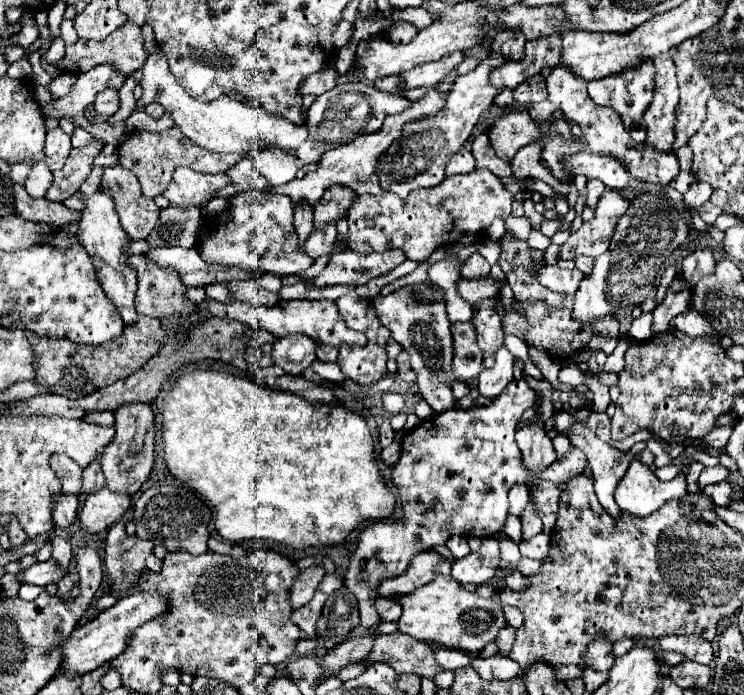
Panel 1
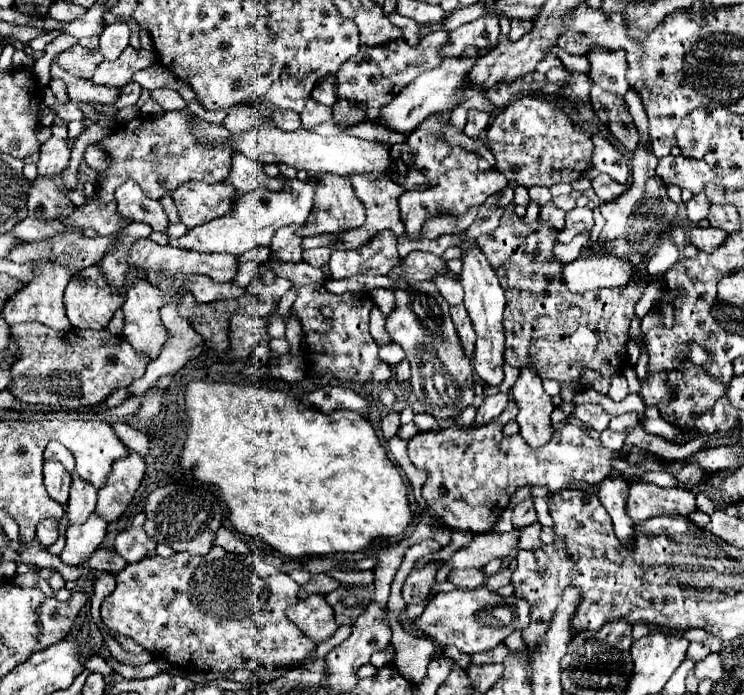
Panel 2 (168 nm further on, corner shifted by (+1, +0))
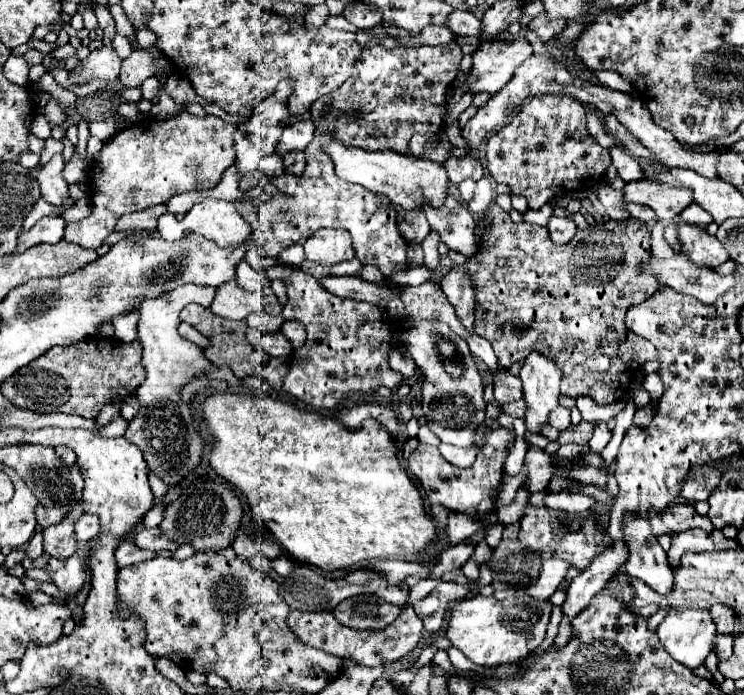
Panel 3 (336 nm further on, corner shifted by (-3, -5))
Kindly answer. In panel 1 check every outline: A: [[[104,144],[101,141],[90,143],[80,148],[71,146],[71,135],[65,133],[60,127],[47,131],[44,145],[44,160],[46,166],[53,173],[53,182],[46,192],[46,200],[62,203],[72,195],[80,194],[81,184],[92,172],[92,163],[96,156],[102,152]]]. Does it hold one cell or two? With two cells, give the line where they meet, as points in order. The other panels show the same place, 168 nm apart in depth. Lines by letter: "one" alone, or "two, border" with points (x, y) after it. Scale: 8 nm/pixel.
A: two, border (72, 147), (63, 165), (52, 172)

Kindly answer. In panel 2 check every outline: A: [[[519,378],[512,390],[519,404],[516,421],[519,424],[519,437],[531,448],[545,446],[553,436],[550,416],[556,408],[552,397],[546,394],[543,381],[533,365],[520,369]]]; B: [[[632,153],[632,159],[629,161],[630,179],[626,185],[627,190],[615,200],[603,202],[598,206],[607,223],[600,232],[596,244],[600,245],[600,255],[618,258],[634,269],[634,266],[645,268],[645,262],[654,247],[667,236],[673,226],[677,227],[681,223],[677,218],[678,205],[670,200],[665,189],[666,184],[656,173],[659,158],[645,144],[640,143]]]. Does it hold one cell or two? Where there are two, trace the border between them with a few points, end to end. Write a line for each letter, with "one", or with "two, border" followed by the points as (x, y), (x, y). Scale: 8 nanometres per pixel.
A: one
B: one

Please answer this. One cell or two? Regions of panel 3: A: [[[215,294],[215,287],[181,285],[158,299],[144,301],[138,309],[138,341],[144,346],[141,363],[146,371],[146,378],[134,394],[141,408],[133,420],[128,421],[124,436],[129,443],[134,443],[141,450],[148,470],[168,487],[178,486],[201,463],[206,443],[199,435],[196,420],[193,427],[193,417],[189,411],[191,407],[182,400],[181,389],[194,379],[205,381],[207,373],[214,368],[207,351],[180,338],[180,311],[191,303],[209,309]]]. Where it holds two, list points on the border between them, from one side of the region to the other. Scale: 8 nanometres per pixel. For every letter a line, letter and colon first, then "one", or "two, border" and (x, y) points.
A: one

